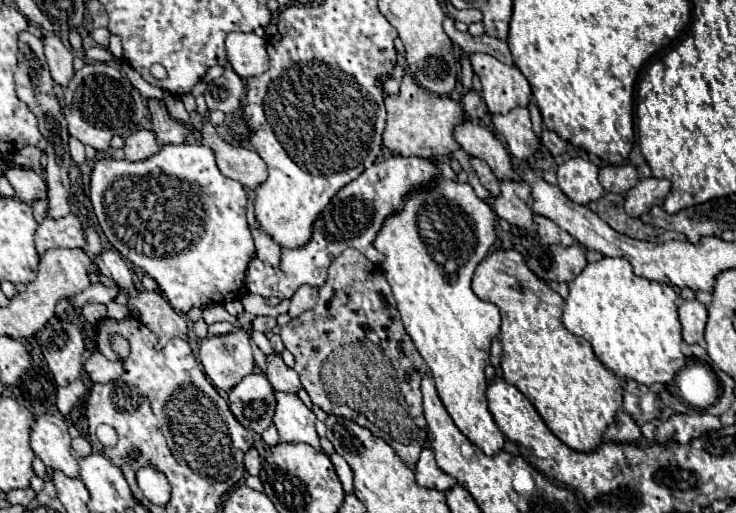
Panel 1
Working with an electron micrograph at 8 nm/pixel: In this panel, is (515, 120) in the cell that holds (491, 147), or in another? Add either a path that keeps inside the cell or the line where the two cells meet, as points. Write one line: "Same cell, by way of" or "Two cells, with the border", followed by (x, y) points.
Two cells, with the border (492, 129), (503, 140), (515, 162)

